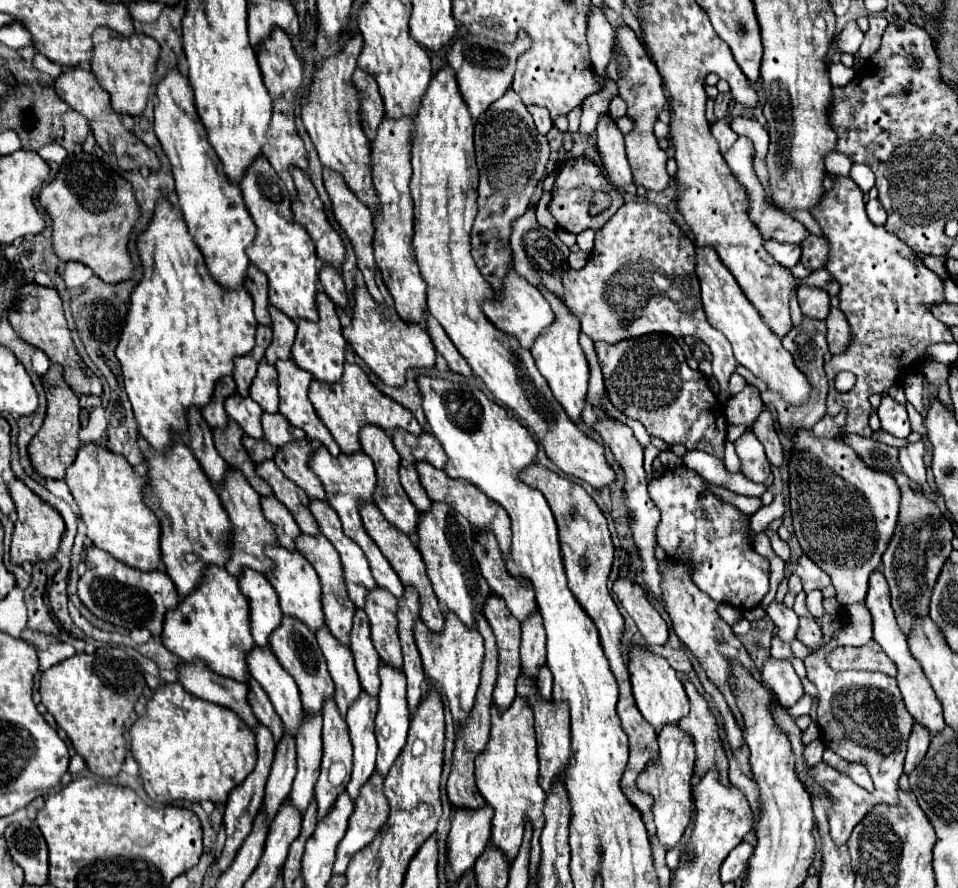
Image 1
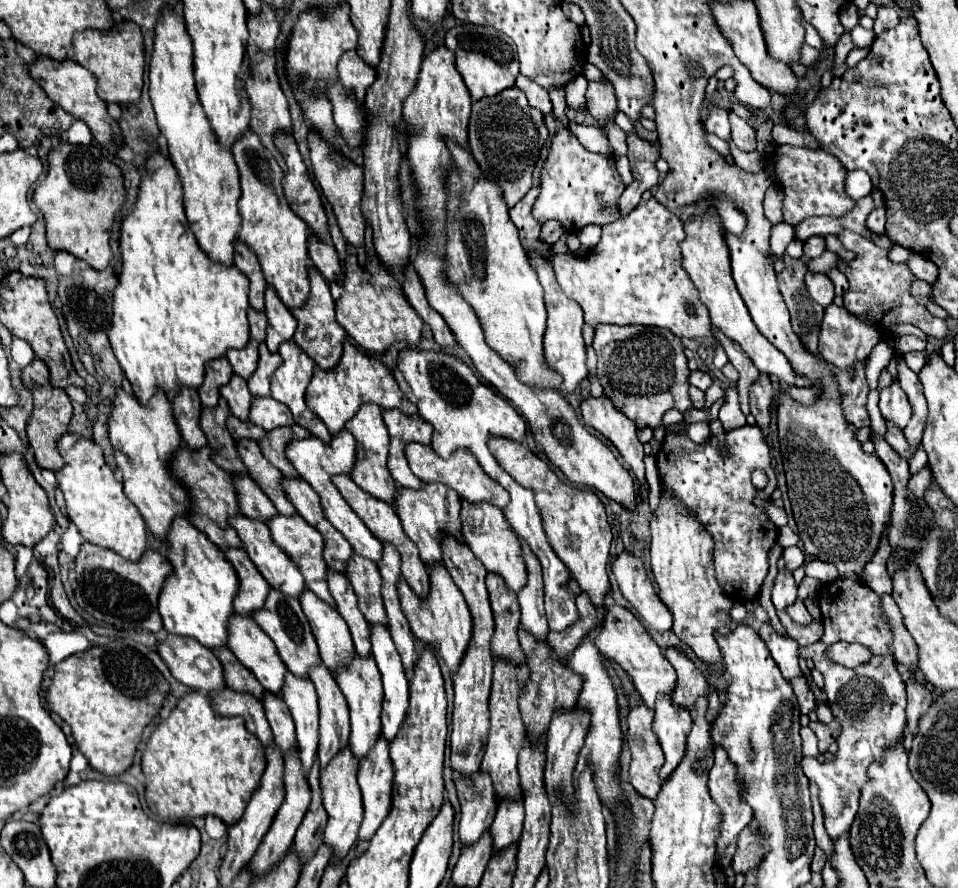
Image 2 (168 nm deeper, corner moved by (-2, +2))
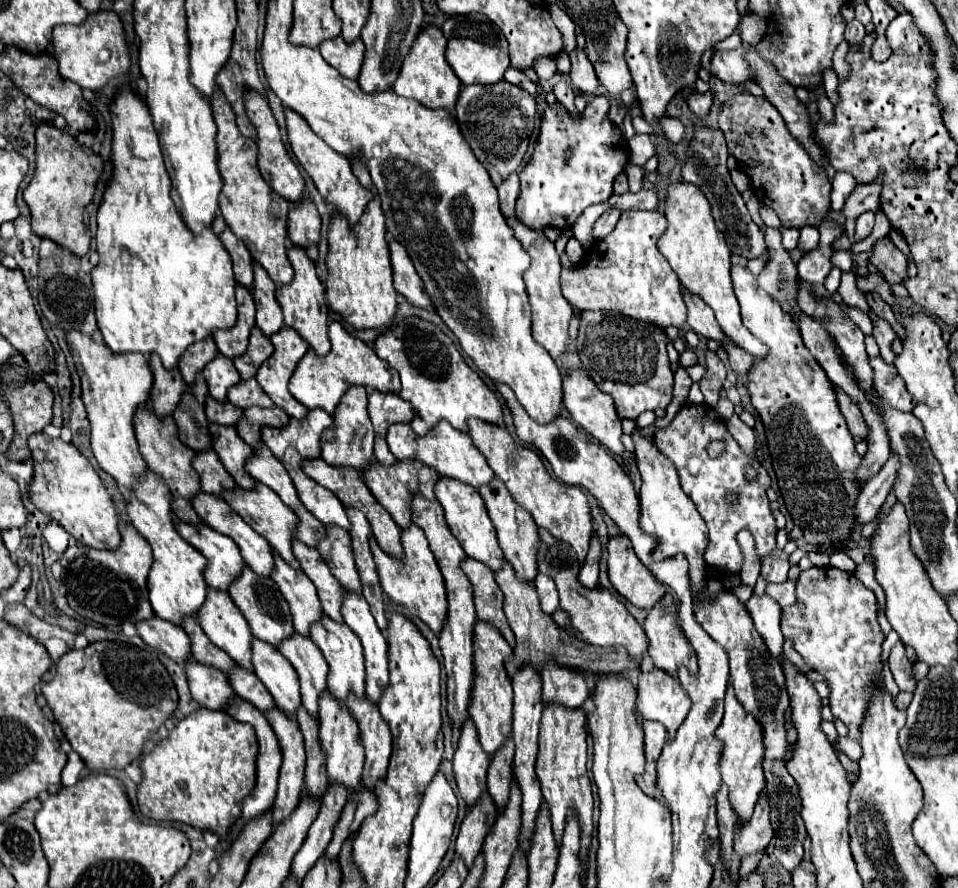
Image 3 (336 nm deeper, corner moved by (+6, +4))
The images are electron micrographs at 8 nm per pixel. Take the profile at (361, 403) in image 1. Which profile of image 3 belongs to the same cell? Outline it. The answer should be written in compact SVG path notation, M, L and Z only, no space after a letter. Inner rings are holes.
M339 322L329 324L329 338L331 338L331 352L327 356L315 356L313 350L309 350L297 364L293 378L289 382L289 392L309 410L321 408L327 414L333 414L341 396L351 386L363 386L369 392L401 392L399 374L395 368L387 366L365 342L349 336Z

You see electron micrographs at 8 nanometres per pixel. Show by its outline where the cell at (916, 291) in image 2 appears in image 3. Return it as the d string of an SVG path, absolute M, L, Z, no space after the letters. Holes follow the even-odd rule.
M881 238L873 246L871 264L879 268L879 272L891 286L903 284L909 278L907 276L907 256L901 250L897 250L895 246L891 246L889 238Z

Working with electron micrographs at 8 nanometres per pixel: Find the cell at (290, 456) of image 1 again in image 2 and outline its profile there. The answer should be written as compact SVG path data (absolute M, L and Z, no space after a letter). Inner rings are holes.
M273 428L271 432L267 432L267 436L263 436L263 440L257 440L263 456L281 470L281 474L285 476L299 476L297 470L291 466L291 462L285 456L285 446L289 444L289 440L293 440L293 430L291 428Z

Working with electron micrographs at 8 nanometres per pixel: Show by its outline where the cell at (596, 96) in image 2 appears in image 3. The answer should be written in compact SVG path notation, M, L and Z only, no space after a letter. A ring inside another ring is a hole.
M585 50L579 52L569 52L571 58L571 74L569 80L573 84L573 88L585 96L593 96L599 92L599 78L591 66L591 62L587 60Z

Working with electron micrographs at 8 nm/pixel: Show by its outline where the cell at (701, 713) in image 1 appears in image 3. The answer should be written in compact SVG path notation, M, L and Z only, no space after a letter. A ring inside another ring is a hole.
M665 594L663 602L659 602L659 606L655 606L655 610L651 610L645 618L645 634L649 638L649 656L653 658L653 666L675 676L677 674L677 668L679 666L685 666L689 672L697 672L697 656L695 656L695 650L691 648L691 644L687 642L685 634L681 632L681 628L675 624L677 620L677 606L671 598L671 594Z

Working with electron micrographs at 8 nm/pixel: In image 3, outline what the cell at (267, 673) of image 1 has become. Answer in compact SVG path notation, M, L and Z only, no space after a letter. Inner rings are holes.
M209 588L207 602L199 610L199 624L209 640L225 650L237 666L253 672L253 634L229 594L219 594L219 590Z

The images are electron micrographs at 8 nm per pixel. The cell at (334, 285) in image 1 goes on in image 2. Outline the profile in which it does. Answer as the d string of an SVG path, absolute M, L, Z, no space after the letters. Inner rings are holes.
M309 234L307 248L309 248L309 258L317 266L317 270L325 276L325 280L335 282L341 274L341 264L335 248L323 240L315 240L315 234Z

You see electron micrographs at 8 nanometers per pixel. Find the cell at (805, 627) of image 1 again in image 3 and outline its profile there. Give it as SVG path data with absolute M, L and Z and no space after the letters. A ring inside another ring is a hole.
M783 582L783 586L767 586L767 596L773 598L781 608L789 608L797 602L795 596L795 584L793 582Z

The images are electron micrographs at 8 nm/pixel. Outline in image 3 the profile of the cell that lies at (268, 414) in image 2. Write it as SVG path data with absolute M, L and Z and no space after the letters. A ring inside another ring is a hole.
M251 378L251 382L239 382L239 386L231 388L231 394L227 394L229 402L235 404L237 408L245 410L249 406L261 406L261 408L273 408L275 404L265 396L263 388L257 384L255 378Z

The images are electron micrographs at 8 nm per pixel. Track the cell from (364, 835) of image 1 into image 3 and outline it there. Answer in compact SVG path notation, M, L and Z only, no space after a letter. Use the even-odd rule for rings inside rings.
M351 698L351 706L347 708L359 726L359 740L365 748L363 786L373 792L377 782L381 782L387 774L393 750L391 732L379 714L379 708L371 706L367 698L363 698L363 702L355 702L355 698Z

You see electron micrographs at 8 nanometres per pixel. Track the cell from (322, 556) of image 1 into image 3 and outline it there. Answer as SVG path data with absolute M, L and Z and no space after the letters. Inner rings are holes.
M257 482L257 490L249 492L249 490L241 490L235 488L235 492L227 492L225 500L231 504L233 510L237 510L245 522L249 522L249 526L261 534L263 538L267 538L267 542L271 542L271 548L295 570L301 570L295 554L293 554L293 540L295 540L295 532L299 526L299 518L295 516L295 512L291 508L287 508L277 494L273 494L267 486L263 486L261 482Z

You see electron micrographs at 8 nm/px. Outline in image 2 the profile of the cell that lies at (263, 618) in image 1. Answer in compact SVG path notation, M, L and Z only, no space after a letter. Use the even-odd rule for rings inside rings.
M227 548L227 552L223 554L239 576L239 596L235 598L235 612L251 616L255 610L263 608L263 602L269 594L269 584L267 580L263 580L255 564L251 564L251 558L243 548Z

